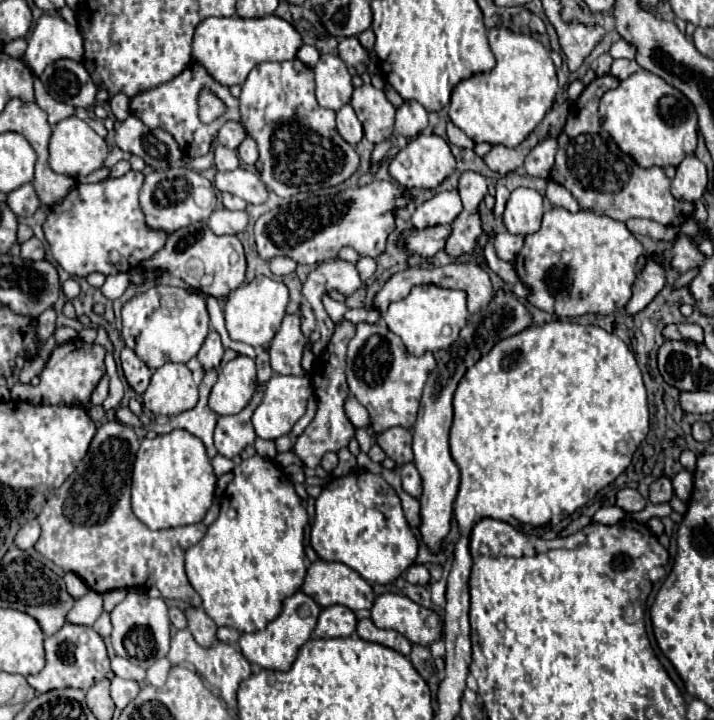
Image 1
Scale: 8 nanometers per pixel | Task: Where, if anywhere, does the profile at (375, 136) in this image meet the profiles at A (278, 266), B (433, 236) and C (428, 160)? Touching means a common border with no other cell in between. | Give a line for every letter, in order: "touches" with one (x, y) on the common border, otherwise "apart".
A: apart
B: apart
C: apart

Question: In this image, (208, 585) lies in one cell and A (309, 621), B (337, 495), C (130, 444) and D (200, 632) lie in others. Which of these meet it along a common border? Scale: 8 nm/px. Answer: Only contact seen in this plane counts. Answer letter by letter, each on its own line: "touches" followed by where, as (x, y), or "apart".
A: touches (275, 617)
B: touches (308, 527)
C: touches (185, 569)
D: touches (209, 616)

